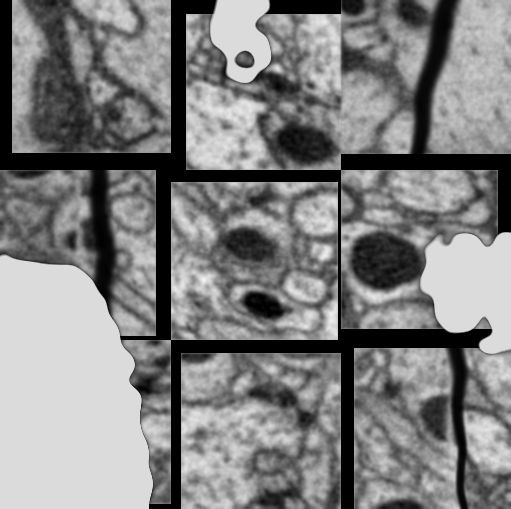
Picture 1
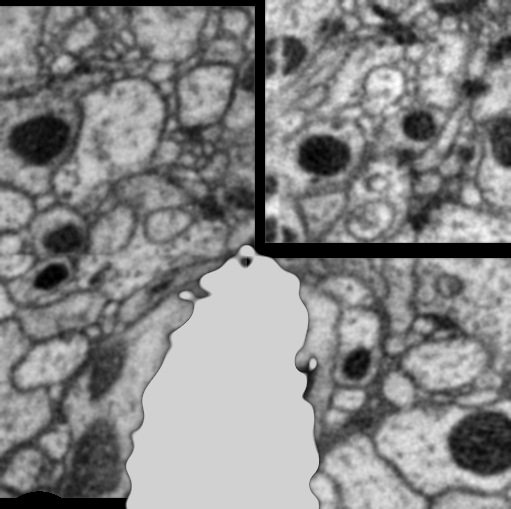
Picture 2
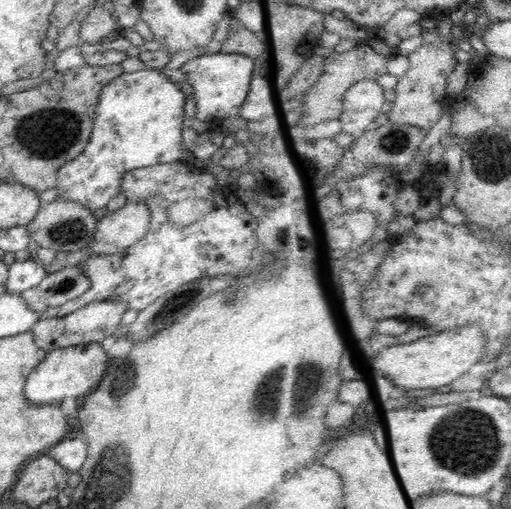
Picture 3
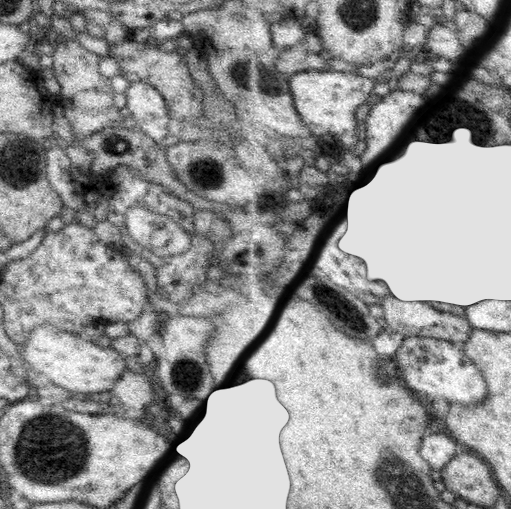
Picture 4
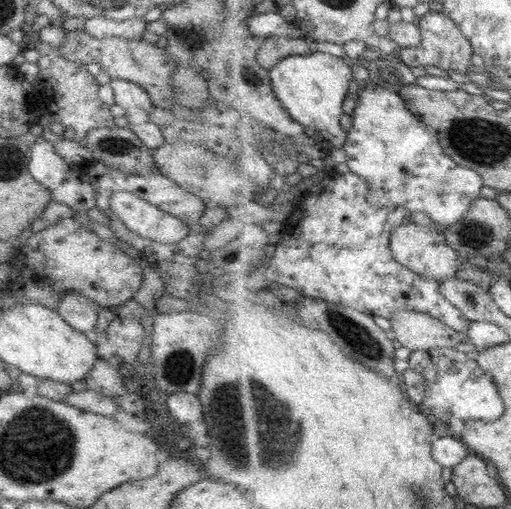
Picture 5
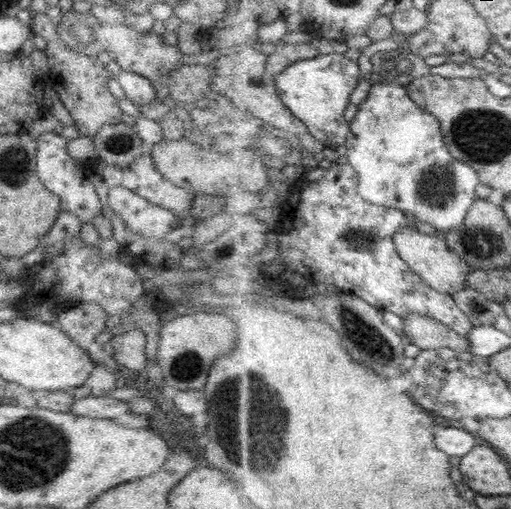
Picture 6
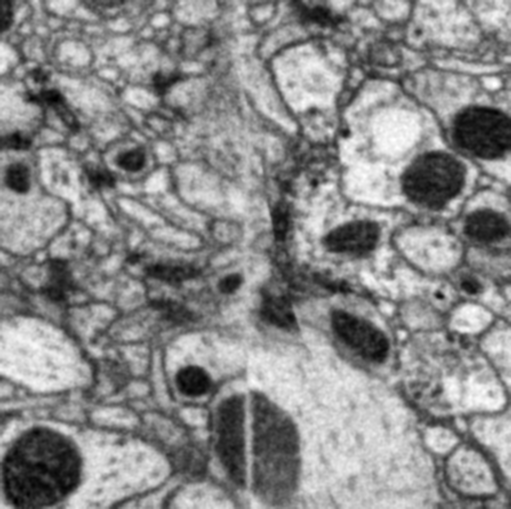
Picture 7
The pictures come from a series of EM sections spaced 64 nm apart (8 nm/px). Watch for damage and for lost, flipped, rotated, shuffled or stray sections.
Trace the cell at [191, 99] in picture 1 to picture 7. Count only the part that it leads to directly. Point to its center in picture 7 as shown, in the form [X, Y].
[394, 153]

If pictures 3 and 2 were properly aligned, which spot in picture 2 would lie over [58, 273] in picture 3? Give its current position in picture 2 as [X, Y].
[42, 264]

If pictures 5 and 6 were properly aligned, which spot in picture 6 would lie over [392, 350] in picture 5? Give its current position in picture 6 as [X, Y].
[400, 346]

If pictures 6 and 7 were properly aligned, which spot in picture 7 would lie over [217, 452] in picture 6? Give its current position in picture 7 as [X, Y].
[220, 465]

